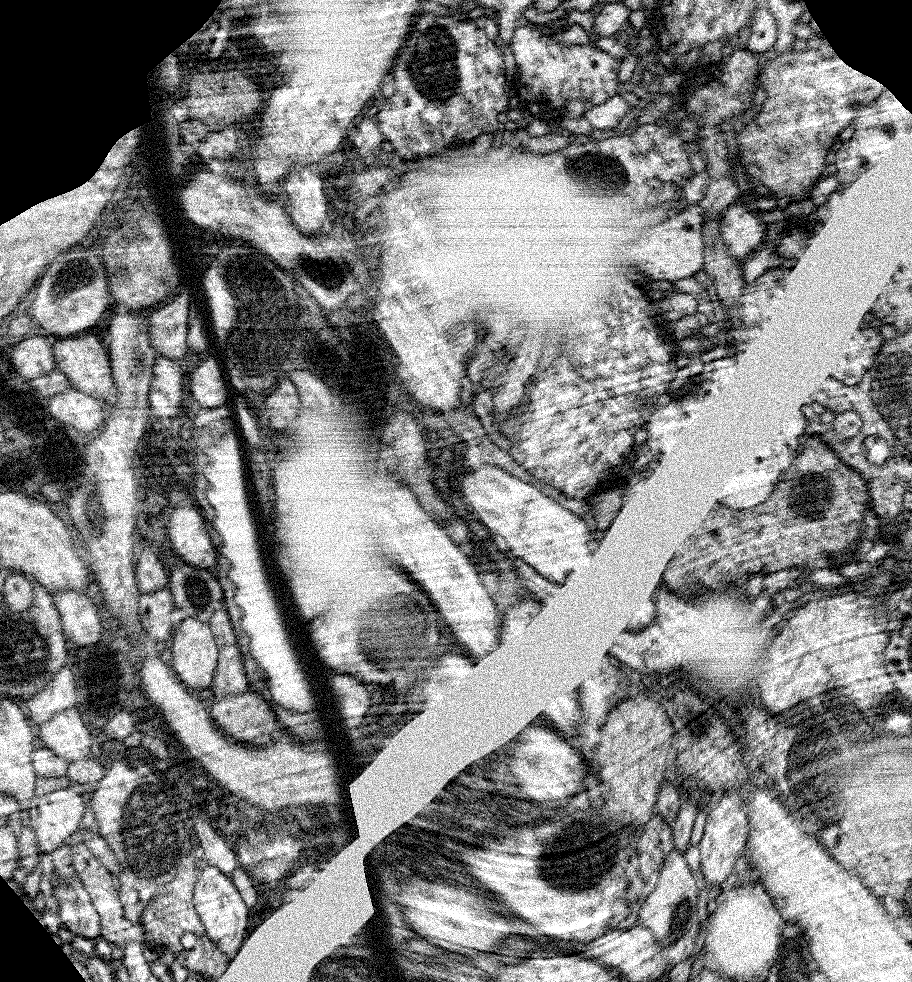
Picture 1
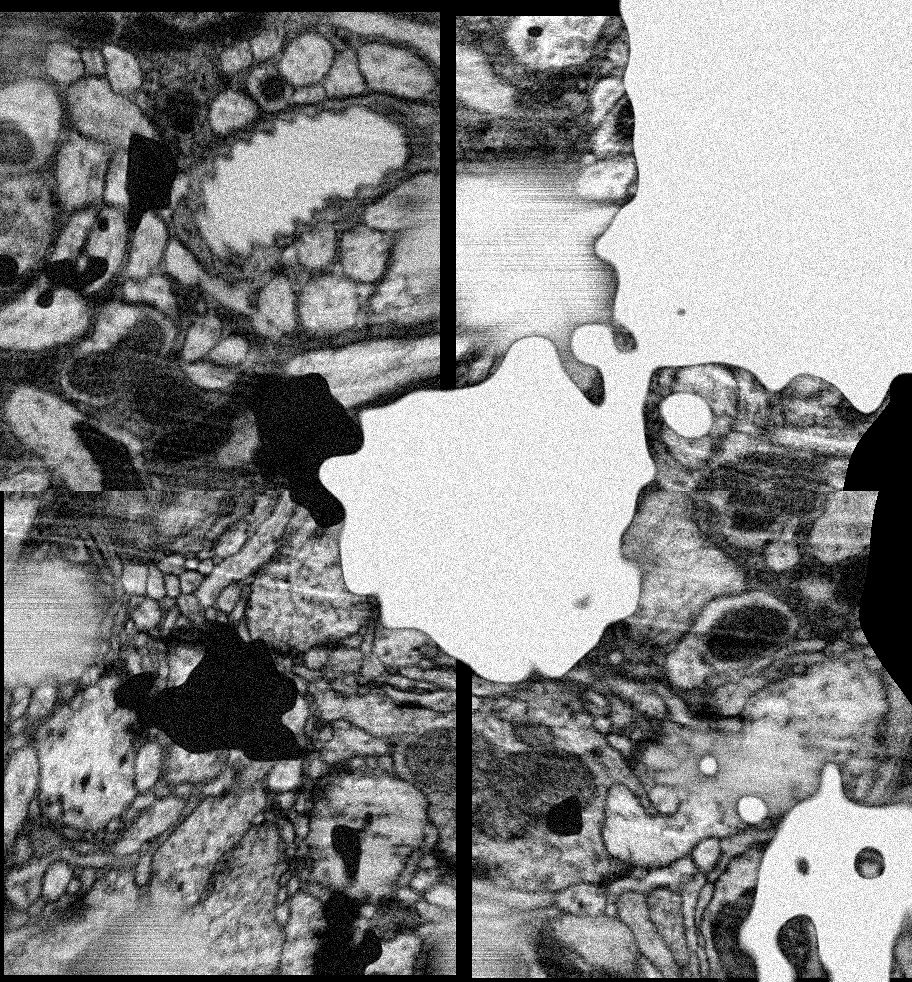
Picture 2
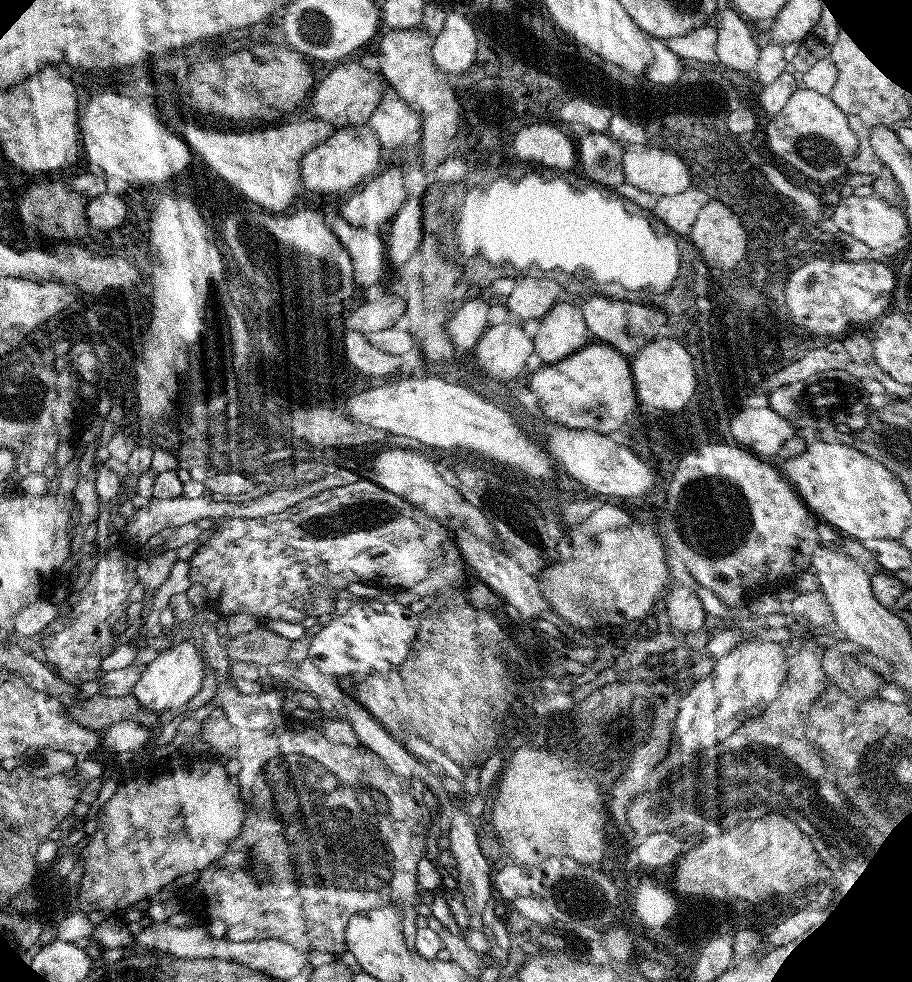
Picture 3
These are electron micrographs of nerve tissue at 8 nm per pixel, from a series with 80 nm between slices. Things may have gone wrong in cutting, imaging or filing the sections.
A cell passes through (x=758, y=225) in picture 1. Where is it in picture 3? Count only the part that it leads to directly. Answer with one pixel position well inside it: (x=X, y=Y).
(x=126, y=737)

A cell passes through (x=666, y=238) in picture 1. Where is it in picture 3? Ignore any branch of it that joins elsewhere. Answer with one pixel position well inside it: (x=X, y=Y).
(x=172, y=679)

